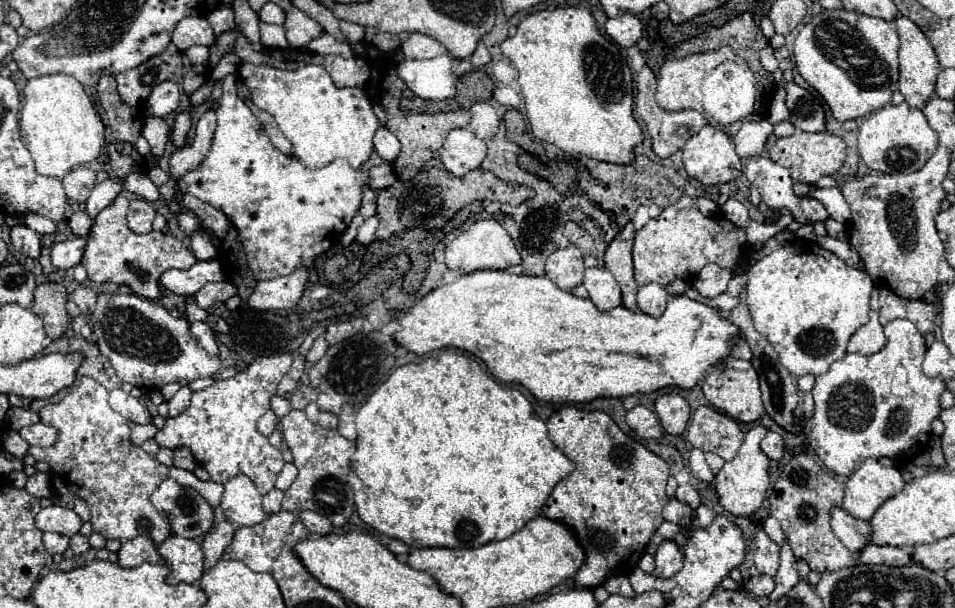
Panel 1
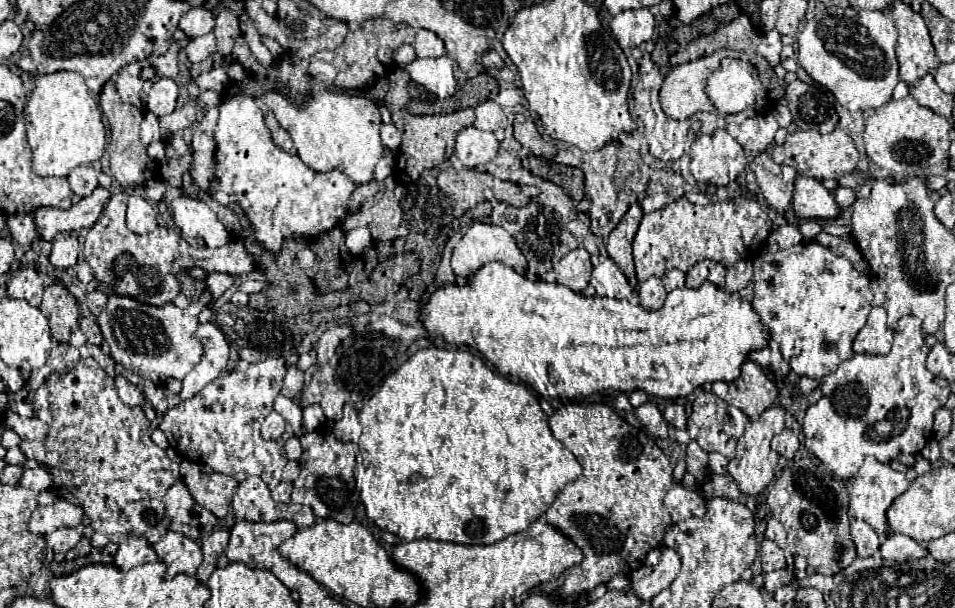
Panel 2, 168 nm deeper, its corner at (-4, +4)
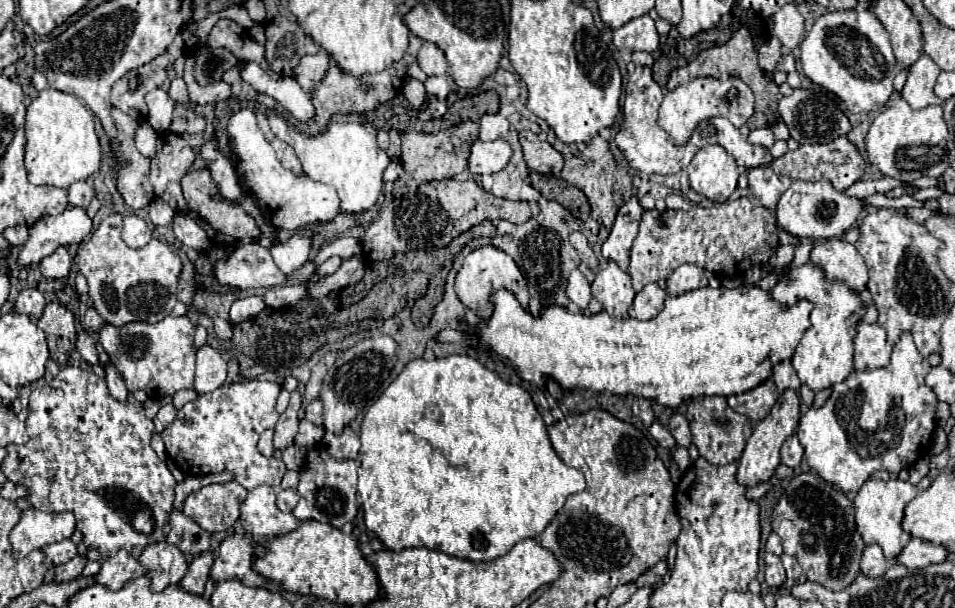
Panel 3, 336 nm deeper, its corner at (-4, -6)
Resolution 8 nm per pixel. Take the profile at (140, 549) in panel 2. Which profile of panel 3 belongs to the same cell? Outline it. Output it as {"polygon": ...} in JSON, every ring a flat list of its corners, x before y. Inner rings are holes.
{"polygon":[[120,550,116,556,112,556,106,562,102,562,102,568,94,576,94,580,98,584,104,584,110,590,118,590,128,580,140,578,144,574,148,574,148,570,134,556,130,556,126,550]]}

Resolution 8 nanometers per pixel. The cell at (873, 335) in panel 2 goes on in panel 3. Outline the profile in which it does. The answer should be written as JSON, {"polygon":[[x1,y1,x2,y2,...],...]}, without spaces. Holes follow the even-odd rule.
{"polygon":[[874,322,858,324,858,334,854,340,854,368,874,370,884,368,890,362,892,346,886,342,886,330]]}

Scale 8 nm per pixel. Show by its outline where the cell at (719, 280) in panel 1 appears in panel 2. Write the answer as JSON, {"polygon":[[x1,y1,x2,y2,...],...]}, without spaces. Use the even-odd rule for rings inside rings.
{"polygon":[[702,260,702,262,696,262,694,266,690,266,690,270,686,272,686,286,690,288,696,288,704,282,710,280,710,264,708,260]]}

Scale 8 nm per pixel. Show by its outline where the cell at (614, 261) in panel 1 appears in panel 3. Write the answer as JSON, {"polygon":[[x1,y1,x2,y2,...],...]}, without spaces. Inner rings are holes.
{"polygon":[[630,198,616,216,616,222,612,226,612,232,608,240,602,244,602,256,606,260,616,262,622,270,628,270,630,262,630,248,632,240,638,234,638,224,642,218,642,206,638,204,636,198]]}

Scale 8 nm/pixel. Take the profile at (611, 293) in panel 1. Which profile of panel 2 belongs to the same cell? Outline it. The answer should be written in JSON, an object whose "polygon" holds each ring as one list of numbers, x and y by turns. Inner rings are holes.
{"polygon":[[602,258,602,262,596,268,592,268,590,284,596,288,598,296,610,296,610,298,634,296,632,286,628,284,626,276,620,272,620,268,614,264,612,258]]}

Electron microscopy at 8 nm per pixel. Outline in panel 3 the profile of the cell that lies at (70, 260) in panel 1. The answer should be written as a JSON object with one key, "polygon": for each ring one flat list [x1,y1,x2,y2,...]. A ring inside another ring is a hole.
{"polygon":[[60,246,54,254,46,256,46,258,40,262,40,272,42,272,46,278,60,279,68,276,70,266,72,266,70,254,68,254,66,248]]}

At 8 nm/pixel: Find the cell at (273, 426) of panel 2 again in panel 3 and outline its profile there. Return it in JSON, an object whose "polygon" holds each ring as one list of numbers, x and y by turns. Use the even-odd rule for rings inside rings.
{"polygon":[[266,430,266,432,260,436,258,450,260,450,264,456,272,456,272,454,274,454,274,444,272,444,272,438,274,438,274,430]]}

